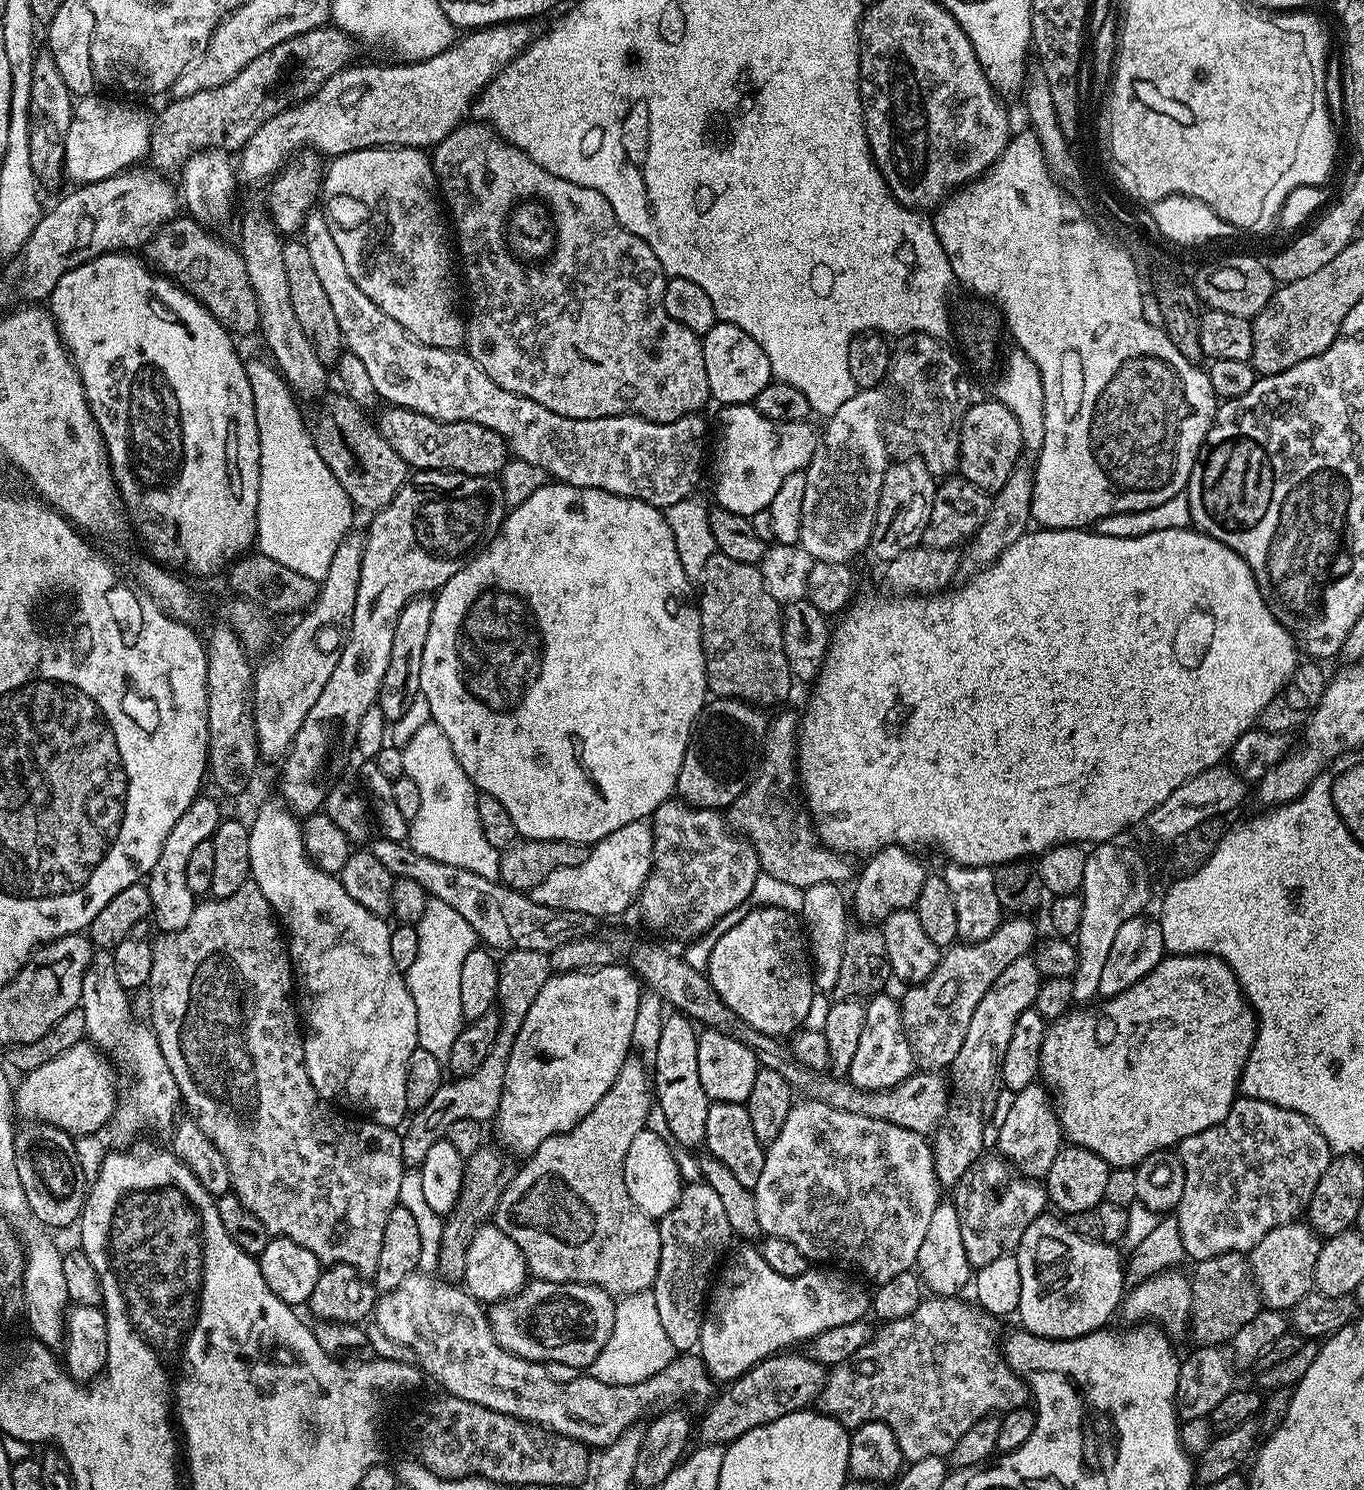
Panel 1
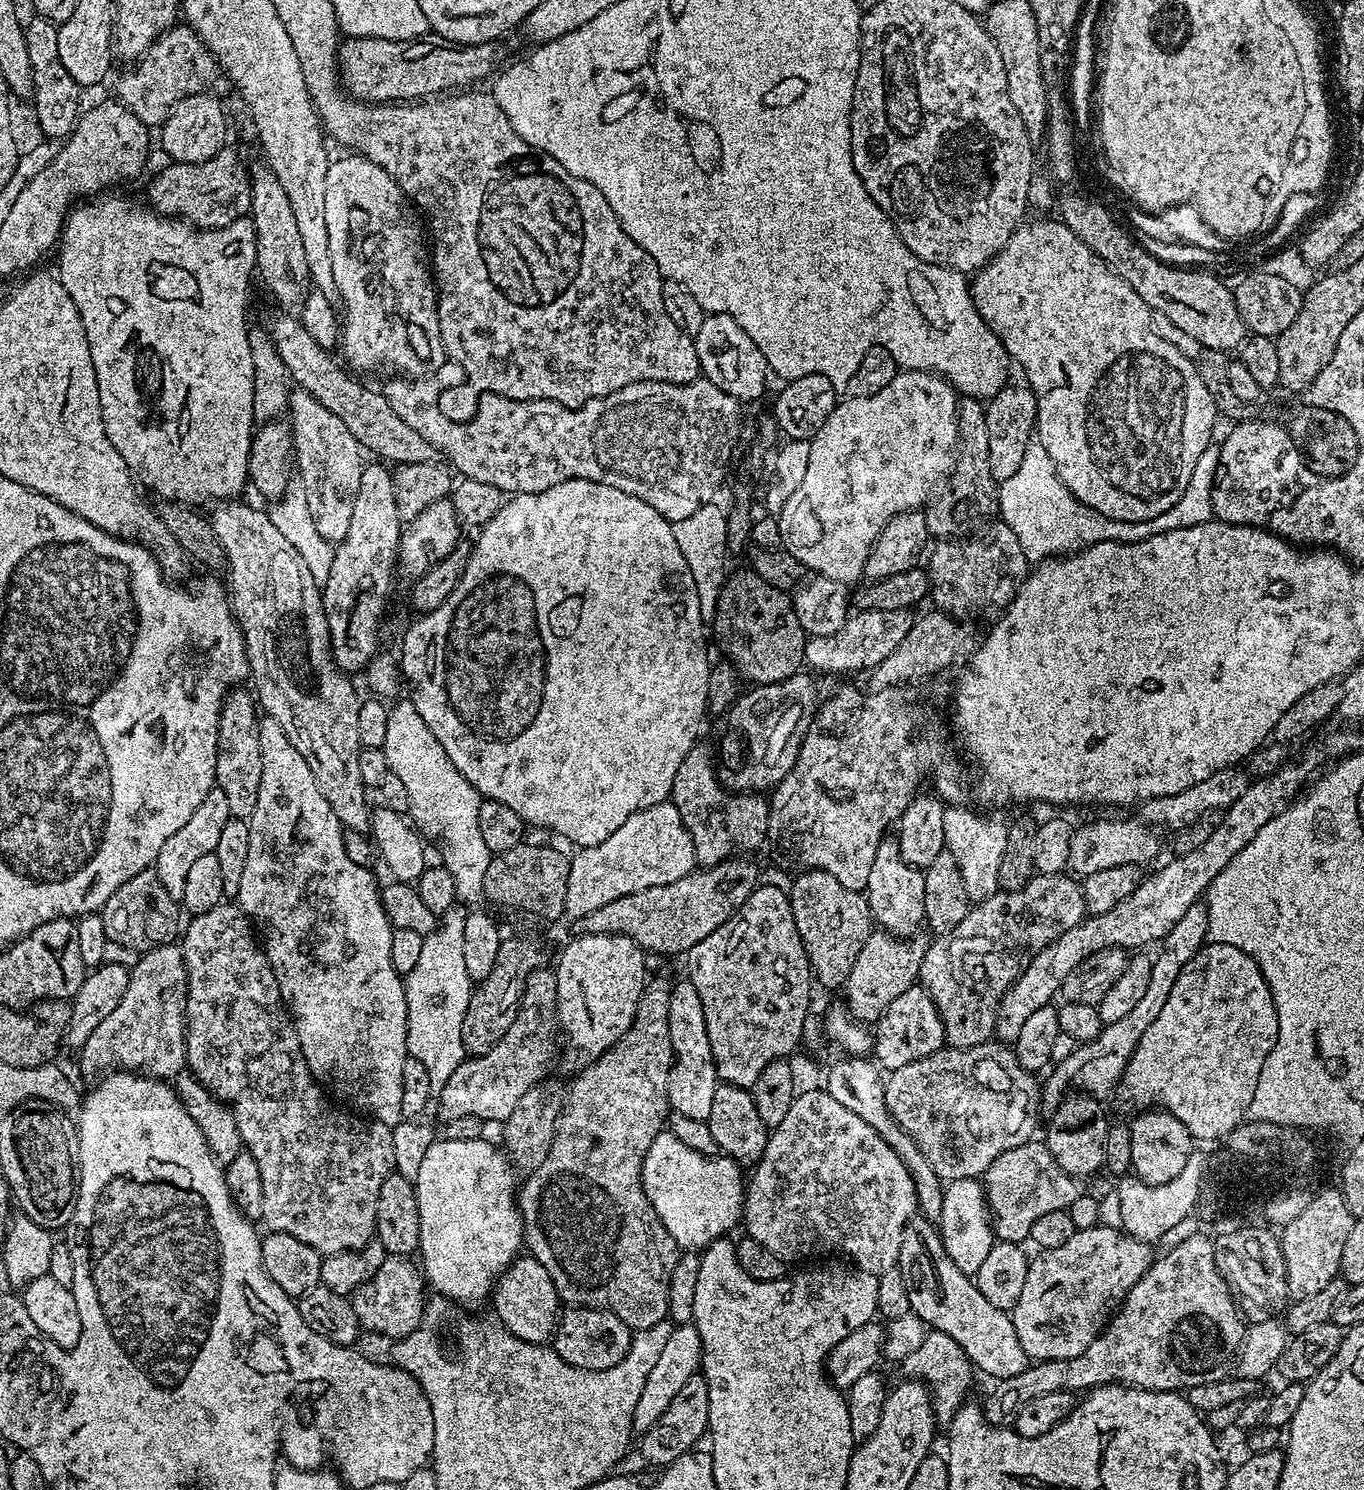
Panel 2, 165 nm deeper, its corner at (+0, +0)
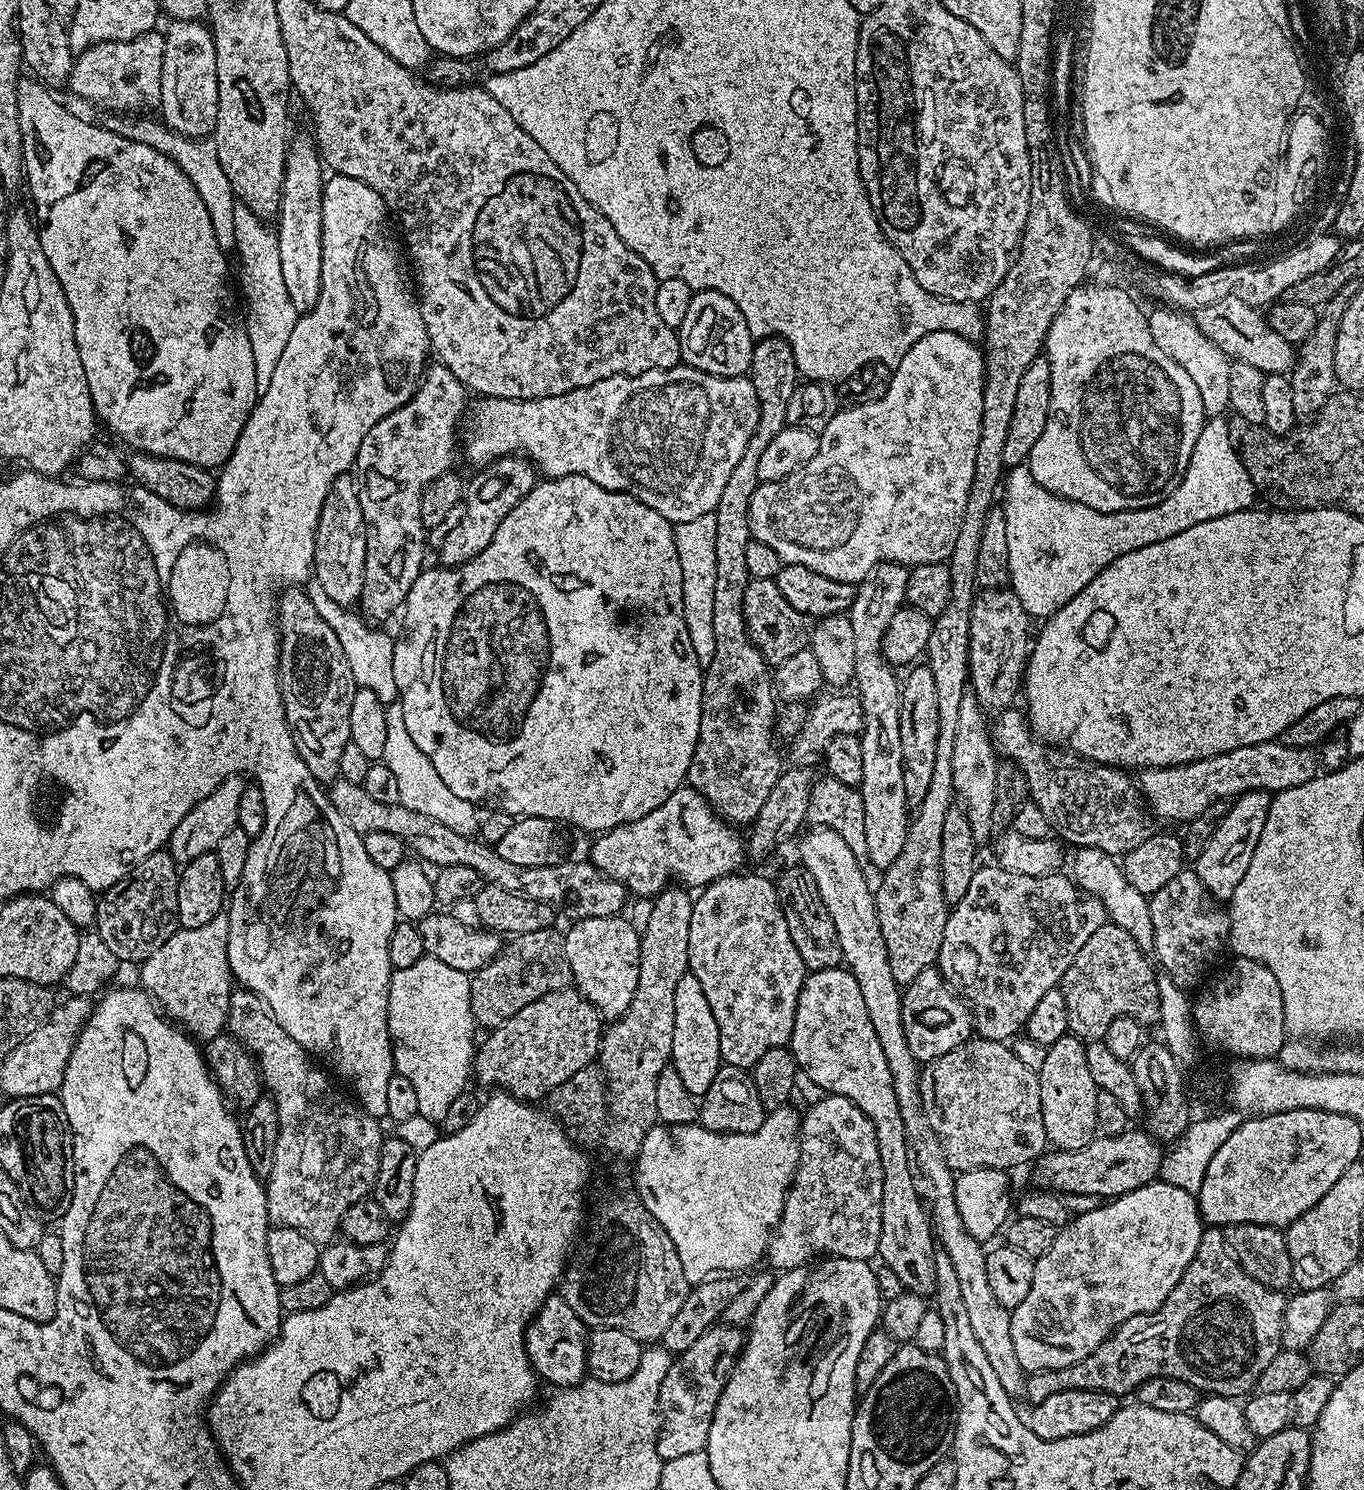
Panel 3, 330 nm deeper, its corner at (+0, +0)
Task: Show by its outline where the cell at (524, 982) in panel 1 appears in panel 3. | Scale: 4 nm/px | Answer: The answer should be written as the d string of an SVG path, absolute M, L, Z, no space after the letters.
M575 987L554 990L550 994L542 994L538 1002L530 1002L530 1006L522 1006L514 1018L502 1022L476 1049L474 1057L474 1080L485 1084L488 1090L503 1090L517 1096L519 1100L540 1102L547 1097L566 1078L578 1074L586 1065L593 1063L600 1055L600 1038L604 1034L606 1024L600 1011L589 1002Z

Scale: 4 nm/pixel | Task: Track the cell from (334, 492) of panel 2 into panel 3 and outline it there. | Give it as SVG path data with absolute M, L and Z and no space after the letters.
M345 474L339 476L327 491L315 530L314 558L312 559L314 578L322 584L322 590L345 608L351 607L352 604L355 605L361 596L362 586L365 584L365 556L365 520L362 514L358 484L351 475Z

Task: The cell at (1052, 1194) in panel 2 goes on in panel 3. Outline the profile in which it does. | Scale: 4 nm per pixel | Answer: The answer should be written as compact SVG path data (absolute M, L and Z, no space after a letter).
M1129 1130L1120 1136L1097 1135L1086 1146L1073 1152L1045 1151L1035 1161L1037 1185L1047 1186L1057 1194L1096 1194L1103 1198L1115 1198L1130 1194L1144 1184L1151 1184L1159 1177L1160 1163L1165 1153L1161 1141L1148 1135L1147 1131Z

